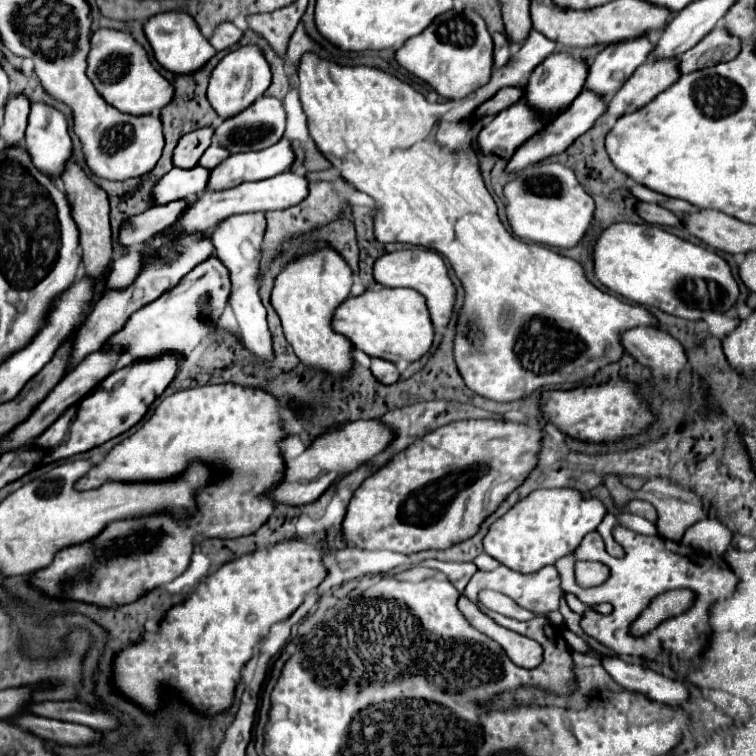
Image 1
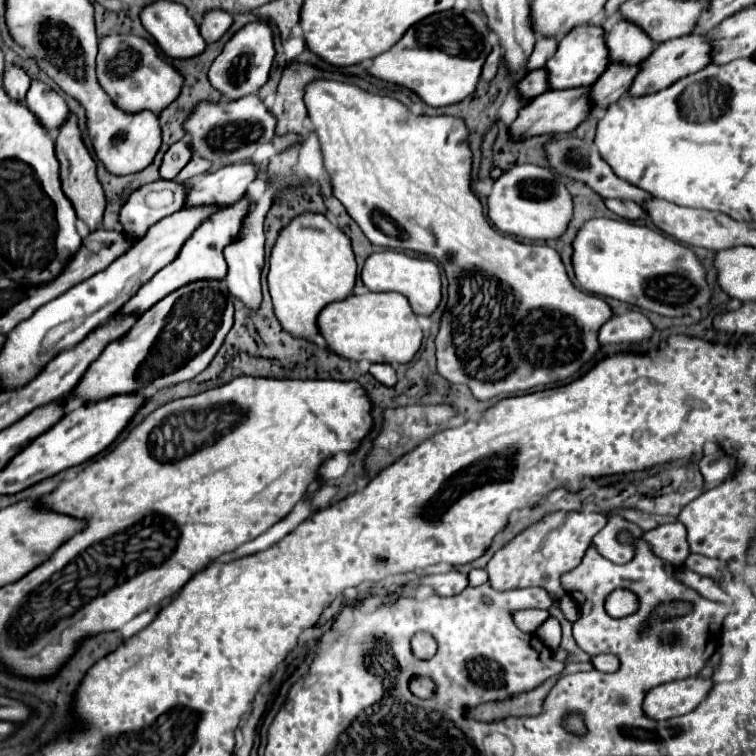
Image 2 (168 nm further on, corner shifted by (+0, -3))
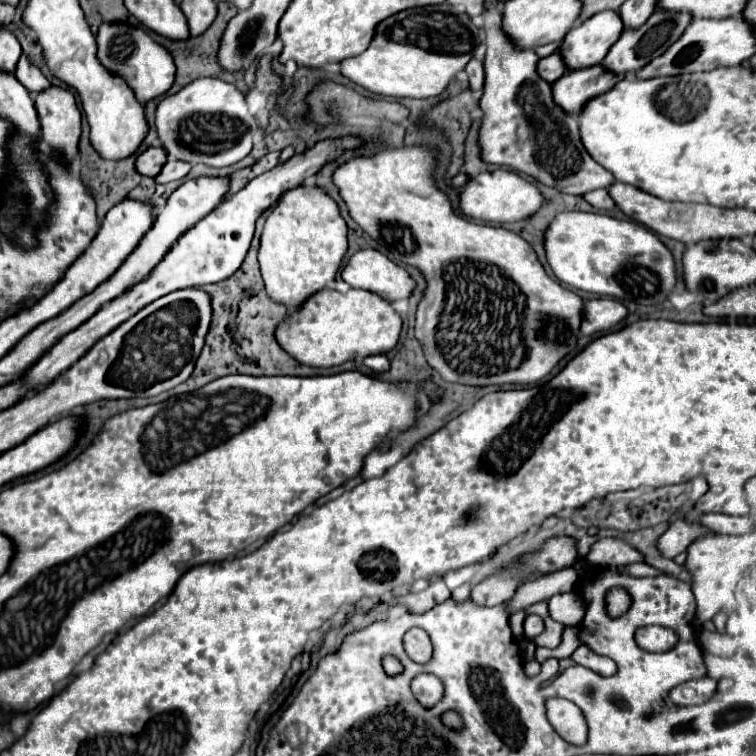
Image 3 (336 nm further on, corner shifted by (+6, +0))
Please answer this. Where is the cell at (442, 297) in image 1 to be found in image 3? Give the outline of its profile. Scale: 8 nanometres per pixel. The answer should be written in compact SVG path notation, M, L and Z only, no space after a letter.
M372 248L358 250L344 266L342 278L352 288L370 290L374 294L380 294L388 302L408 300L416 290L416 280L408 270Z

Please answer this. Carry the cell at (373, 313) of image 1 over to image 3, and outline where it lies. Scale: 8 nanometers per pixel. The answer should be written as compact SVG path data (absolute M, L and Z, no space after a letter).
M326 288L310 296L298 312L278 326L276 340L302 364L328 368L358 356L366 358L374 354L386 354L398 344L400 334L402 318L388 300L382 300L378 294L368 290L350 288L346 294L342 294L338 290Z

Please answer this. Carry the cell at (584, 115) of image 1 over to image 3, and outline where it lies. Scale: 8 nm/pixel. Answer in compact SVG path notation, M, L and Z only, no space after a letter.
M654 12L644 26L640 26L634 32L622 32L622 36L618 38L618 42L610 48L610 52L606 54L606 58L602 60L602 68L606 68L606 72L612 74L634 74L640 68L644 68L648 62L652 62L654 58L658 58L660 54L664 54L684 32L684 28L690 24L690 16L688 14L674 14L674 12Z

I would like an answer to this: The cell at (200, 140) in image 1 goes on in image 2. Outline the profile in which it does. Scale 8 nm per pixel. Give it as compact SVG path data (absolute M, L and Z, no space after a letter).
M178 141L174 143L164 159L162 159L162 165L160 165L160 177L162 179L176 179L176 175L180 173L180 169L190 161L192 153L188 151L188 145L184 141Z

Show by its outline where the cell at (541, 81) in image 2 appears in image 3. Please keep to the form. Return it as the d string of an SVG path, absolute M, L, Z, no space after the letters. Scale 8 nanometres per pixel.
M552 54L550 58L542 58L538 62L538 76L548 84L556 82L564 72L566 72L566 66L558 54Z

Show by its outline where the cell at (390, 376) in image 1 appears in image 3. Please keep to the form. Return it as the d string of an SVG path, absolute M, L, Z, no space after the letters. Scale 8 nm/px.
M384 354L382 356L372 356L372 358L364 358L364 364L374 372L388 372L390 370L390 362L388 362L388 358Z

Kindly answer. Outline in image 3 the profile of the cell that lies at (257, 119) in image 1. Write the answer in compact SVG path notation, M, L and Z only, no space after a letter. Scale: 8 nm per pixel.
M200 78L158 104L156 128L166 152L178 160L224 168L250 154L258 122L248 112L244 94L236 86L218 78Z

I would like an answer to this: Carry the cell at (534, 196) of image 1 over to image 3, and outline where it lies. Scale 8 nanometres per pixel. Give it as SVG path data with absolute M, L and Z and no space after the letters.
M498 168L494 172L482 172L472 176L466 190L460 194L462 212L474 220L506 224L506 222L522 222L534 216L544 206L544 196L536 184L528 182L514 170Z

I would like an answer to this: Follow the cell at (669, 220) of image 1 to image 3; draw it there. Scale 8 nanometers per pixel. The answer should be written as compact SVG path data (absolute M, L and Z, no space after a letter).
M606 190L588 192L588 194L584 194L584 198L586 198L594 208L598 208L598 210L612 210L612 208L616 208L614 200L610 198L610 194L608 194Z

